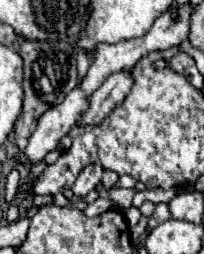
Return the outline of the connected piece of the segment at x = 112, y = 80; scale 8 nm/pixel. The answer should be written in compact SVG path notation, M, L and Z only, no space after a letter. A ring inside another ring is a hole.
M120 70L116 74L110 74L106 82L88 98L88 110L80 116L76 122L78 126L98 126L108 118L108 114L124 102L124 98L132 90L132 72Z

